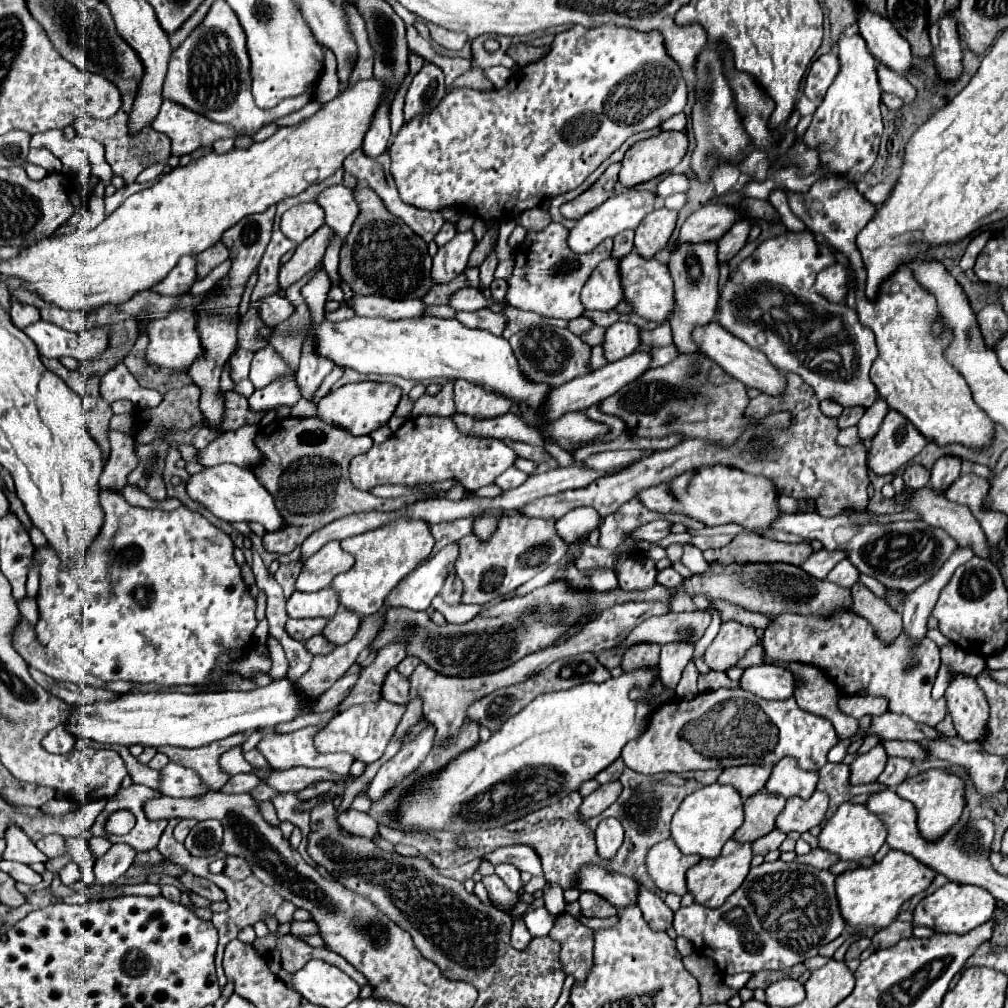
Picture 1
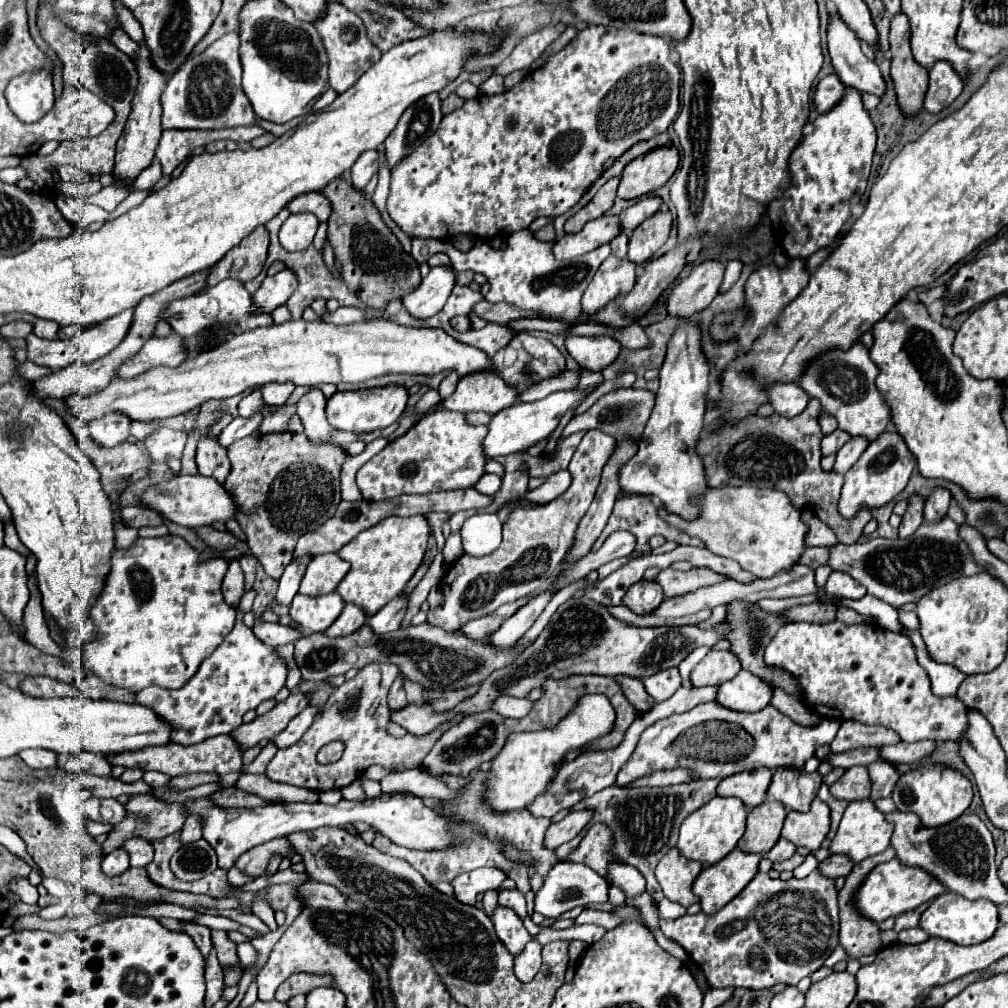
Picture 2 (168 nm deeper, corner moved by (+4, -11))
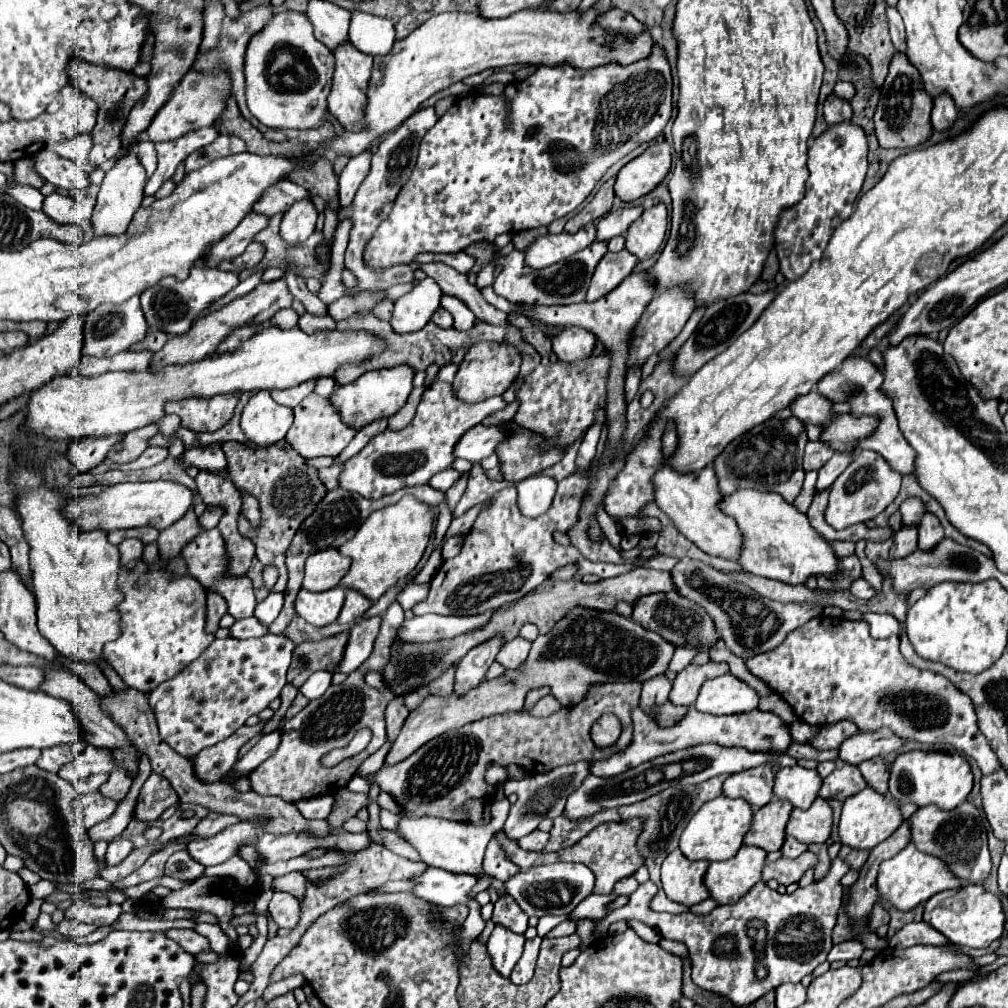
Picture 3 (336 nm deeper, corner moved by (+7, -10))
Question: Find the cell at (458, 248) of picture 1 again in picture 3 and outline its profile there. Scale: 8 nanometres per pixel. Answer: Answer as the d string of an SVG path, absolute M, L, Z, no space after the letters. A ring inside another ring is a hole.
M433 278L421 280L409 294L405 294L397 300L393 316L389 320L391 328L397 334L421 330L429 322L433 310L439 308L441 296L443 296L443 292L439 290L439 286Z

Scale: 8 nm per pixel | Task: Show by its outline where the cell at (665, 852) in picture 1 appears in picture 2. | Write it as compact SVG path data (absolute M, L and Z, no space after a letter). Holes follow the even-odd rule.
M670 849L656 867L656 879L662 887L664 897L688 909L690 905L698 903L698 897L692 893L692 883L700 871L700 863L688 861L680 857L676 849Z

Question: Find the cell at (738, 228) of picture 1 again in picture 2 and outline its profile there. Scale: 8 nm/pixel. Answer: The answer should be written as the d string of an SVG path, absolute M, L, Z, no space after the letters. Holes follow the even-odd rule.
M708 259L696 265L692 273L670 293L668 315L692 317L706 309L722 285L724 269L726 265L716 259Z

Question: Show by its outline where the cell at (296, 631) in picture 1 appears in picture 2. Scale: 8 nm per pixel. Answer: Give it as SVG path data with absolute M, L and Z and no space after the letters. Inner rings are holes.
M254 623L252 627L254 635L270 645L270 647L280 647L280 645L288 645L288 643L296 643L300 637L304 637L304 633L300 629L294 627L284 627L280 623Z

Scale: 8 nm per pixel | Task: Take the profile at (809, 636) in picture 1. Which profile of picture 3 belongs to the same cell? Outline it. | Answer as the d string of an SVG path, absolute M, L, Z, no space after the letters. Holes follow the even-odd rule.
M817 616L789 632L789 636L775 650L747 658L745 668L761 682L765 682L775 694L779 694L793 708L801 722L811 726L825 726L839 720L851 720L859 730L877 730L879 726L887 726L895 736L903 740L955 748L965 756L975 758L983 774L993 774L999 770L999 758L977 726L977 714L971 698L957 690L955 684L945 676L935 672L921 672L919 668L911 666L899 652L899 636L889 636L883 640L871 638L869 624L865 620L851 622L845 618Z

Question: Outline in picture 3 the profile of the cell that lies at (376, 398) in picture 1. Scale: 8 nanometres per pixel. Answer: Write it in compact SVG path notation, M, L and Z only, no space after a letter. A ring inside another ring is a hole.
M399 364L393 368L383 368L383 370L373 370L373 372L363 374L353 384L339 386L335 390L335 394L331 396L331 402L335 402L335 406L339 406L341 418L349 426L355 426L355 430L359 430L373 420L393 416L397 410L401 410L407 402L411 388L413 388L413 376L415 376L415 370L411 370L411 366L407 366L407 364Z

